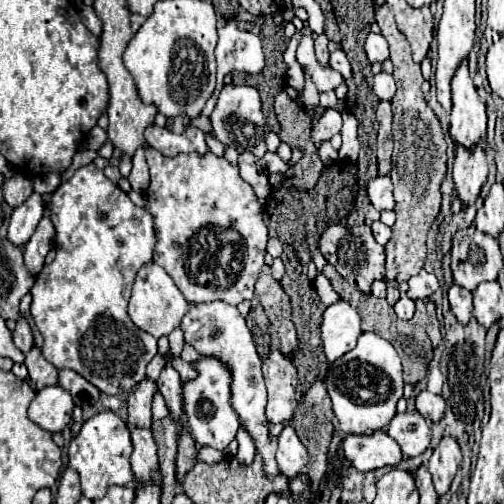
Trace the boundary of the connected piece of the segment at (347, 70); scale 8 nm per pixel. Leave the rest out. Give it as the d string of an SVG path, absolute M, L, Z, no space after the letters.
M337 49L335 53L331 53L329 65L331 65L335 71L339 71L339 73L343 75L343 79L349 79L349 77L351 77L351 63L349 63L347 55L345 55L341 49Z

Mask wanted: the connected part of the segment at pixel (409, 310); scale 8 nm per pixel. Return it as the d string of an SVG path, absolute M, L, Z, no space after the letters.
M401 295L401 299L393 305L393 309L395 309L395 313L397 313L399 319L411 319L413 313L415 313L415 303L409 297Z

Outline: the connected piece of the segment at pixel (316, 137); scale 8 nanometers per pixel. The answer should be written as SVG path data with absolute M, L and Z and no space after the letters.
M325 109L319 123L315 123L311 139L315 145L319 145L323 139L331 139L341 131L341 113L337 109Z

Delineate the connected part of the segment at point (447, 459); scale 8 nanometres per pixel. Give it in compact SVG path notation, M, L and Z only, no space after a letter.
M443 437L441 443L433 449L433 455L429 459L429 473L433 475L433 485L437 495L445 495L449 491L449 485L461 465L461 449L455 439Z

